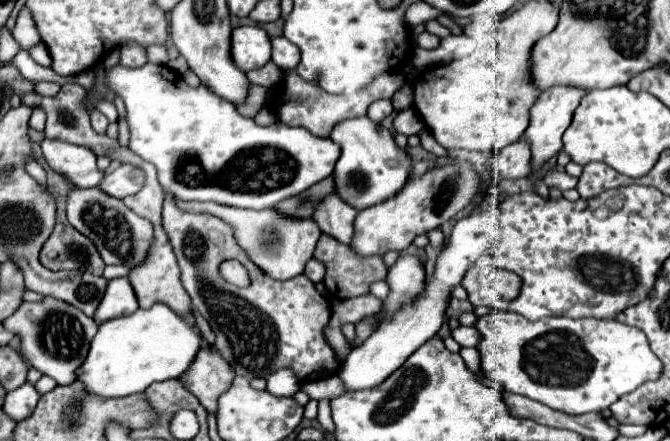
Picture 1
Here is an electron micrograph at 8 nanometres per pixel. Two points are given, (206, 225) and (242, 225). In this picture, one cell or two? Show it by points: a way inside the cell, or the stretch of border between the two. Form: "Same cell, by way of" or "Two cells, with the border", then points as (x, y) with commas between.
Two cells, with the border (176, 199), (179, 208), (212, 214), (226, 222), (233, 229), (234, 239), (242, 248), (242, 251), (245, 251), (246, 255), (263, 272), (268, 274)

